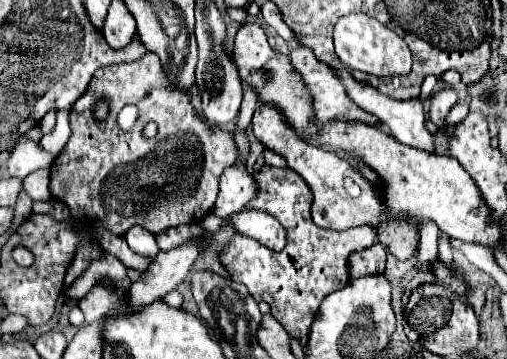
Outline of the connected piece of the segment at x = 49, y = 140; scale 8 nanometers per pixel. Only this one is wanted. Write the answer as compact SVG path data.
M57 111L57 125L49 135L43 135L39 145L43 149L47 149L53 157L57 157L61 153L61 149L67 145L69 141L69 113L67 111Z

